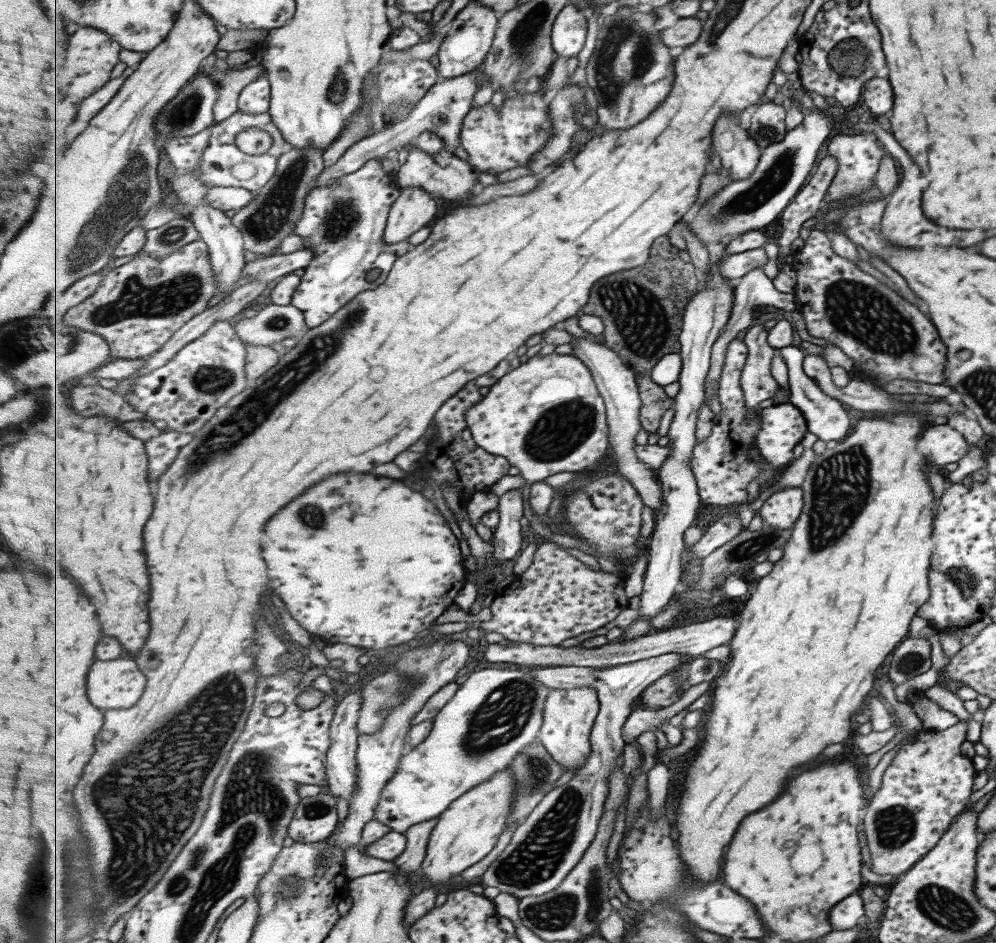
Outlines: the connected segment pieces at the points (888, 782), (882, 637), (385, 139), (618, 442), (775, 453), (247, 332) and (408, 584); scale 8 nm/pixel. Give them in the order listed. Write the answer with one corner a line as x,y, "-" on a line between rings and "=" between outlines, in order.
958,720
944,731
919,730
884,768
880,788
869,800
863,818
873,874
899,876
907,872
968,806
977,771
970,758
960,753
966,728
965,721
=
896,413
887,420
868,419
857,421
855,427
848,432
843,440
837,441
833,448
825,448
821,454
815,455
807,479
801,486
804,490
804,510
801,518
797,520
792,529
791,540
785,544
784,555
779,559
773,570
761,577
755,591
750,594
747,605
742,613
742,622
735,633
730,646
730,659
724,664
724,670
716,679
716,688
712,691
712,703
710,711
703,716
704,730
696,747
699,756
691,762
685,774
685,781
681,789
681,802
676,806
677,822
675,828
679,834
677,848
687,864
687,872
691,874
693,882
711,884
719,878
721,866
725,862
725,850
735,832
739,830
739,824
753,812
759,812
767,808
767,802
775,802
783,792
787,782
791,780
793,772
783,770
797,770
803,766
811,766
815,758
821,754
821,750
829,744
839,744
851,734
851,722
849,718
861,708
859,704
865,702
871,686
873,686
873,674
875,668
885,660
885,656
897,646
907,635
909,622
915,616
917,608
923,605
929,597
929,556
932,550
931,529
933,529
933,517
931,510
938,500
927,486
925,480
925,468
931,468
931,460
919,452
917,448
917,436
922,434
923,424
916,413
=
477,72
469,73
465,76
457,76
457,78
445,78
443,82
435,84
435,87
429,90
428,94
416,104
406,119
395,123
383,130
383,132
363,137
360,141
352,144
333,166
326,167
319,174
317,181
325,184
331,178
337,179
351,175
353,172
361,170
369,160
373,160
373,158
380,159
381,156
385,156
391,150
399,150
407,143
415,143
416,138
425,131
437,133
445,141
445,149
454,153
455,148
461,145
463,123
465,117
467,117
473,108
471,104
473,104
475,94
477,94
=
573,337
572,354
579,357
591,370
601,396
604,396
608,408
610,456
617,464
617,474
621,474
637,487
644,503
654,512
663,505
663,486
659,482
658,472
653,470
649,461
635,454
635,436
639,435
643,424
641,410
643,407
641,391
636,380
636,372
623,364
623,359
607,345
595,343
588,339
=
791,402
774,404
759,410
761,432
756,446
763,458
779,466
789,466
795,459
793,448
808,434
808,421
804,413
=
271,303
250,318
243,317
234,327
240,340
253,347
271,347
285,338
299,339
309,330
305,312
291,305
=
339,472
333,474
313,488
309,492
301,494
297,500
289,502
287,508
277,512
273,520
269,520
269,528
265,528
265,560
271,570
271,590
275,590
283,600
292,618
311,635
319,637
327,645
349,644
366,648
370,651
399,646
399,644
415,643
419,632
427,630
431,624
454,604
457,594
465,588
467,584
468,568
465,566
466,559
463,558
459,538
453,534
445,516
431,502
424,492
415,492
407,484
395,480
395,478
385,478
385,476
375,476
375,474
355,474
355,472

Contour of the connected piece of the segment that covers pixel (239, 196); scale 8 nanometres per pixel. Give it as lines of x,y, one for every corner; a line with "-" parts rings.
212,186
207,195
204,196
204,202
209,202
213,208
219,208
223,212
227,210
241,210
247,207
257,196
256,192
247,190
238,186

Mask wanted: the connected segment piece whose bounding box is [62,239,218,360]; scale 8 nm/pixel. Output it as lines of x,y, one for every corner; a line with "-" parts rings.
199,239
165,258
147,256
145,251
139,253
132,261
107,273
96,294
81,305
71,308
62,321
69,326
81,328
81,331
100,335
111,347
112,360
133,360
149,357
164,347
181,327
206,312
209,300
217,292
216,273
212,270
209,247
204,240

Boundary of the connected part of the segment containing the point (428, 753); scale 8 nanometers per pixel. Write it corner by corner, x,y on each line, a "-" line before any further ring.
484,668
472,672
469,677
459,685
459,690
457,690
456,695
447,703
447,706
444,706
441,712
434,718
433,728
427,739
399,760
399,766
397,766
397,770
395,770
393,779
387,782
387,786
385,786
383,792
381,792
381,801
379,801
379,805
377,805
374,820
387,824
387,826
390,826
395,832
407,832
407,830
415,826
415,824
427,823
428,821
437,819
443,812
448,811
452,804
455,803
457,799
460,799
461,796
491,781
491,778
493,778
497,772
507,771
508,767
517,759
517,756
520,756
521,752
525,751
525,748
539,740
539,734
544,726
545,705
547,704
549,693
551,693
551,688
545,686
541,680
537,680
529,671
522,672
521,670

